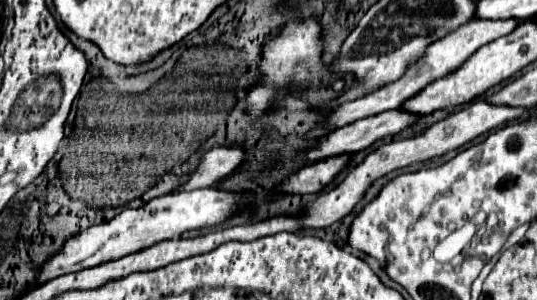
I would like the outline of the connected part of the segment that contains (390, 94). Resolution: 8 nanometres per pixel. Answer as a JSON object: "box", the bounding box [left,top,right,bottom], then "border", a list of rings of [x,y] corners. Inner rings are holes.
{"box":[309,18,517,136],"border":[[[509,18],[509,20],[473,20],[473,22],[457,28],[455,32],[449,32],[449,36],[443,36],[441,40],[431,44],[427,48],[425,56],[415,66],[411,66],[399,80],[395,80],[393,84],[387,84],[387,86],[363,96],[363,98],[341,104],[337,110],[333,110],[329,114],[327,128],[325,130],[313,130],[309,136],[321,136],[323,132],[347,126],[347,124],[351,124],[351,122],[355,122],[359,118],[367,118],[367,116],[373,116],[373,114],[379,114],[379,112],[385,112],[385,110],[401,108],[413,94],[421,92],[421,88],[425,88],[425,84],[431,84],[433,80],[439,80],[441,76],[447,76],[449,72],[455,72],[473,52],[477,52],[477,48],[481,48],[481,46],[485,46],[485,44],[489,44],[489,42],[501,38],[501,36],[507,36],[509,32],[513,32],[515,26],[517,26],[517,18]]]}

